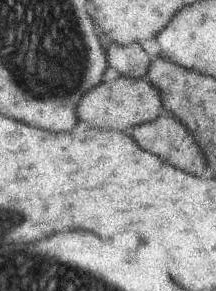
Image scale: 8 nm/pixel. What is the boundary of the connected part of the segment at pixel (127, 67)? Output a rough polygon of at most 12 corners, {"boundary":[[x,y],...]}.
{"boundary":[[105,43],[108,66],[145,78],[152,59],[139,43]]}

